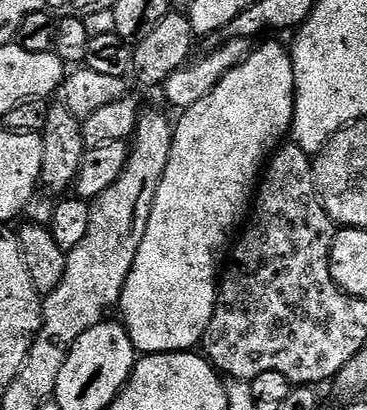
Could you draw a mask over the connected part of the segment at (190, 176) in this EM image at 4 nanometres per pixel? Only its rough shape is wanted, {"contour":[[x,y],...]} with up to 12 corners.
{"contour":[[258,42],[172,128],[120,322],[189,353],[262,160],[293,56]]}

